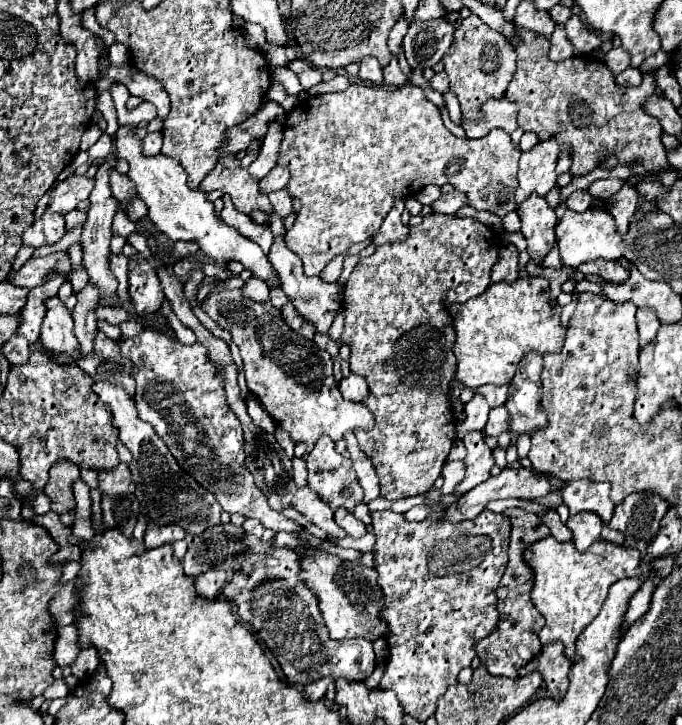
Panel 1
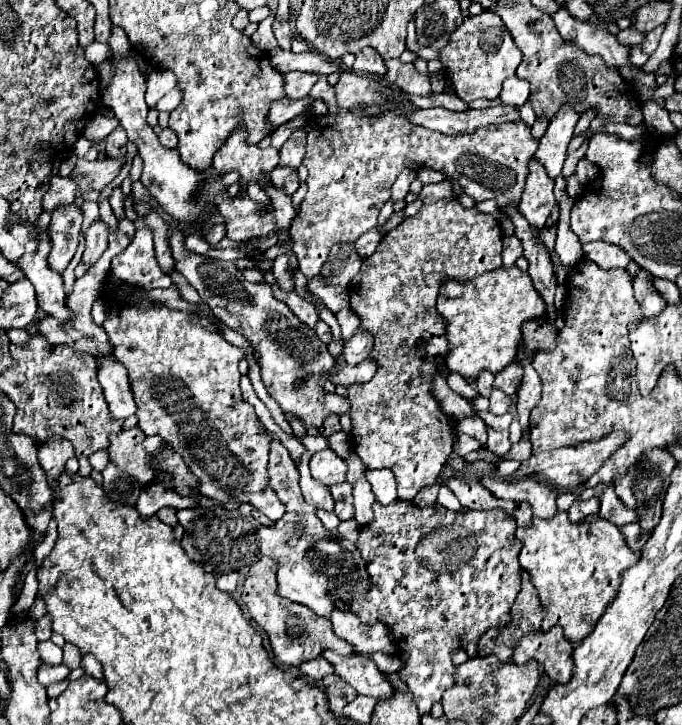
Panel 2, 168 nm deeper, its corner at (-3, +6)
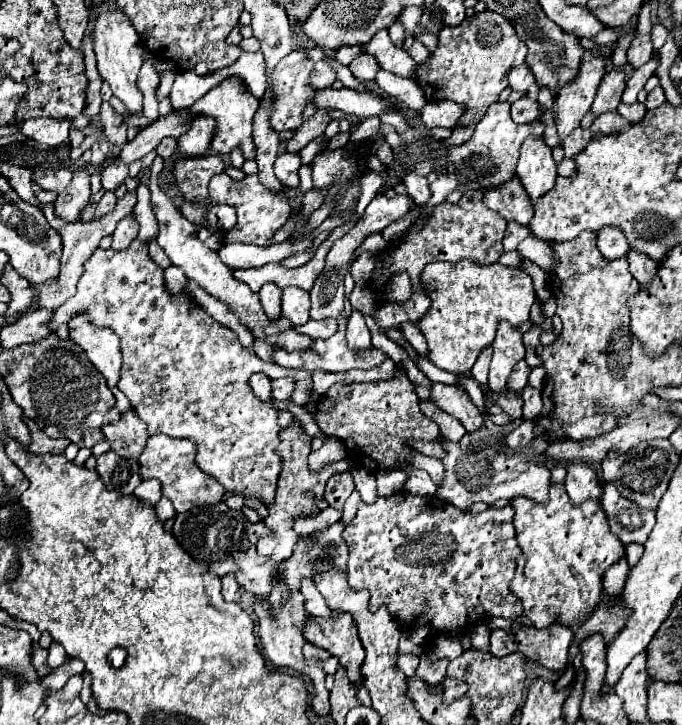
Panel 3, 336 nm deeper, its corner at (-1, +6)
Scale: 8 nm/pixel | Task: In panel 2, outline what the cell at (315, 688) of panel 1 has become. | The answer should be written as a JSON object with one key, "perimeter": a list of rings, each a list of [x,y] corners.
{"perimeter":[[[319,658],[319,660],[315,660],[315,662],[307,662],[307,664],[303,664],[301,670],[303,670],[309,678],[319,680],[319,678],[323,678],[325,674],[331,674],[331,672],[333,672],[333,666],[331,666],[325,658]]]}

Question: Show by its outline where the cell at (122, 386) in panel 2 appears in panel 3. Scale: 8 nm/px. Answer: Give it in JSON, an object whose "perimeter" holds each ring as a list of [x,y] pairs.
{"perimeter":[[[83,312],[75,314],[69,320],[69,330],[71,330],[69,338],[85,350],[93,366],[97,366],[97,370],[107,378],[109,388],[117,386],[121,352],[119,352],[119,338],[113,334],[113,330],[95,326]]]}

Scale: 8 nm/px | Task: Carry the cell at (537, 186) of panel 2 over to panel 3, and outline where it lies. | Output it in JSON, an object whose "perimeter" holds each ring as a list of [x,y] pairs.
{"perimeter":[[[543,136],[527,138],[521,146],[521,156],[517,162],[517,176],[521,178],[531,200],[547,194],[555,186],[557,170],[551,156],[551,148],[545,144]]]}

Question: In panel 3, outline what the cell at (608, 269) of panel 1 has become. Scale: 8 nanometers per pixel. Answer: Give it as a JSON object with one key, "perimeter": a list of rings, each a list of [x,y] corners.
{"perimeter":[[[603,226],[599,230],[599,238],[597,238],[597,246],[601,250],[601,254],[607,260],[615,260],[615,258],[623,258],[627,256],[629,244],[625,234],[617,228],[617,226]]]}

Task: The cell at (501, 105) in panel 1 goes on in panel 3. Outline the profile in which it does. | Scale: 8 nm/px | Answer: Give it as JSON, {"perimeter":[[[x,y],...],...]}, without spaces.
{"perimeter":[[[521,64],[521,66],[515,66],[511,72],[509,72],[509,86],[517,92],[525,92],[531,84],[535,82],[535,76],[533,72],[529,70],[527,64]]]}

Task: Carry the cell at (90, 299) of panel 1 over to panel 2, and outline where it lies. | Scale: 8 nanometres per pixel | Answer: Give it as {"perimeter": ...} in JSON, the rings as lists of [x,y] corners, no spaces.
{"perimeter":[[[97,220],[85,234],[85,252],[83,252],[81,264],[91,268],[101,258],[101,254],[107,248],[107,236],[109,236],[109,232],[107,232],[105,222]]]}

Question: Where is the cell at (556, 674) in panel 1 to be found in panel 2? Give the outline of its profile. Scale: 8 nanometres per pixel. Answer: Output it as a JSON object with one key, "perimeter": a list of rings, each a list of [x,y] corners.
{"perimeter":[[[553,626],[549,632],[537,630],[533,634],[525,634],[513,652],[513,660],[517,664],[537,660],[543,666],[545,674],[557,684],[567,684],[573,676],[575,666],[573,646],[565,640],[561,626]]]}

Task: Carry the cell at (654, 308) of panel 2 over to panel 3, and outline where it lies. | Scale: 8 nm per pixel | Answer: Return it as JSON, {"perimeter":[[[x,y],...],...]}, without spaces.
{"perimeter":[[[629,250],[627,254],[627,260],[629,260],[629,270],[631,274],[637,278],[637,282],[643,286],[647,282],[651,282],[651,278],[657,274],[657,266],[655,260],[651,260],[647,254],[643,252],[637,252],[637,250]]]}

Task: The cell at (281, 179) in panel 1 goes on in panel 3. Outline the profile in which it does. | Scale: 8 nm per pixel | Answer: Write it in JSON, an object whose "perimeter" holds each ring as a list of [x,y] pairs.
{"perimeter":[[[319,108],[311,118],[307,118],[307,120],[303,122],[303,126],[295,132],[293,140],[289,140],[287,150],[289,150],[289,152],[299,152],[299,150],[301,150],[303,146],[307,146],[313,138],[321,136],[321,134],[325,132],[327,124],[331,122],[329,112],[331,112],[329,108]]]}

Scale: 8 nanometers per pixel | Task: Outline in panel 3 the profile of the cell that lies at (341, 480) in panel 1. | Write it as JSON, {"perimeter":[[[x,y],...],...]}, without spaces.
{"perimeter":[[[331,436],[331,438],[327,438],[327,442],[317,452],[309,454],[309,468],[313,472],[317,472],[327,464],[333,464],[333,462],[345,460],[345,458],[347,458],[347,448],[345,448],[343,440]]]}

